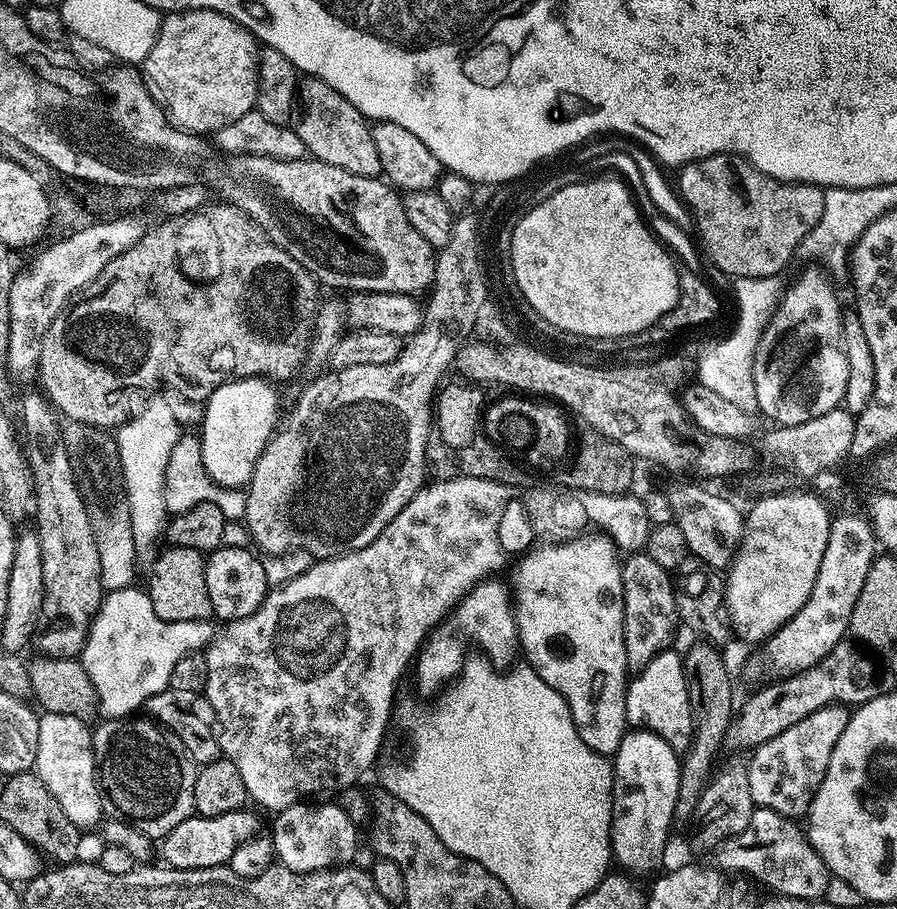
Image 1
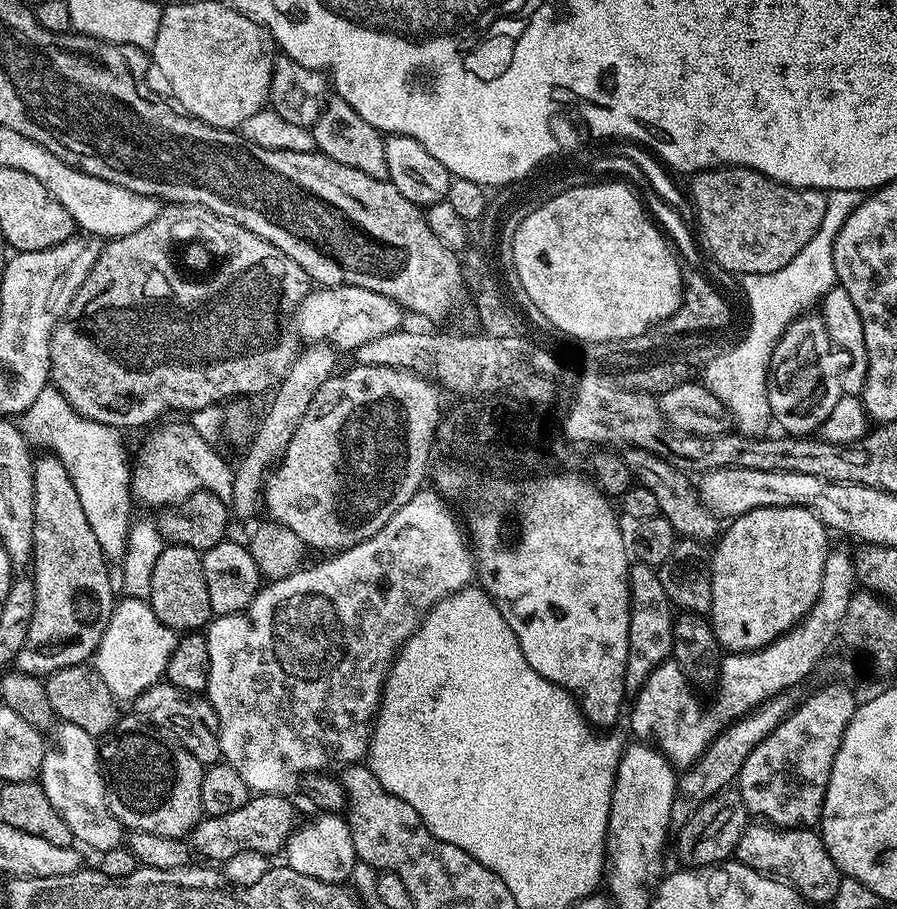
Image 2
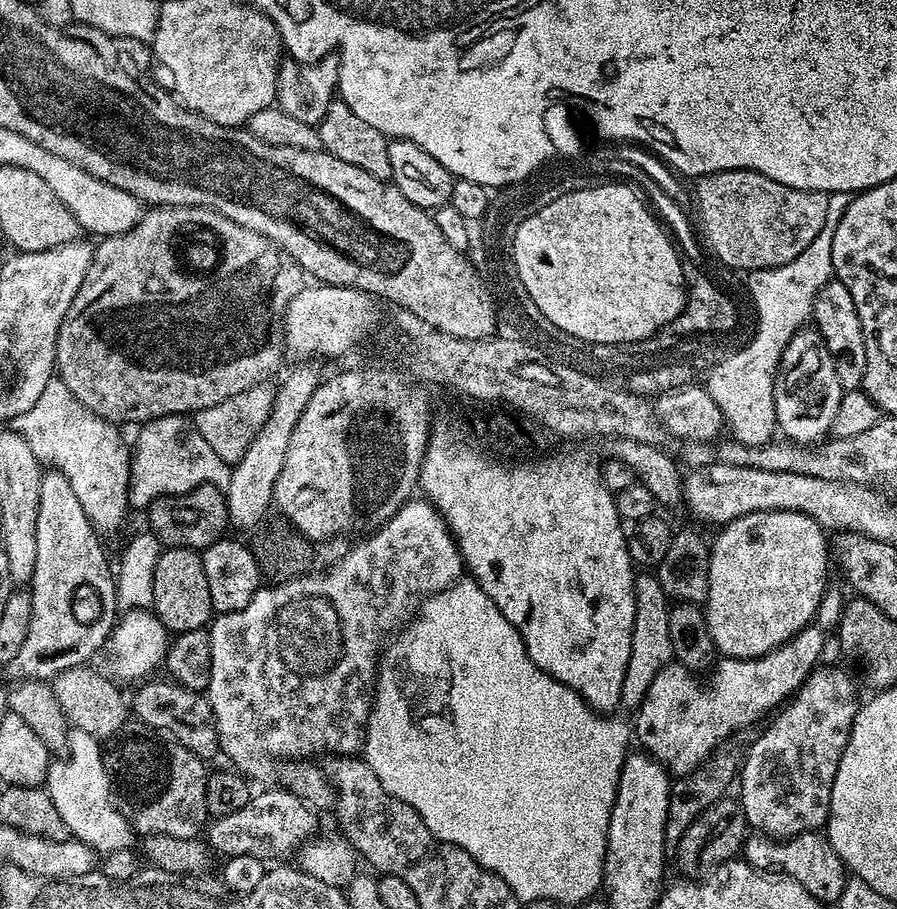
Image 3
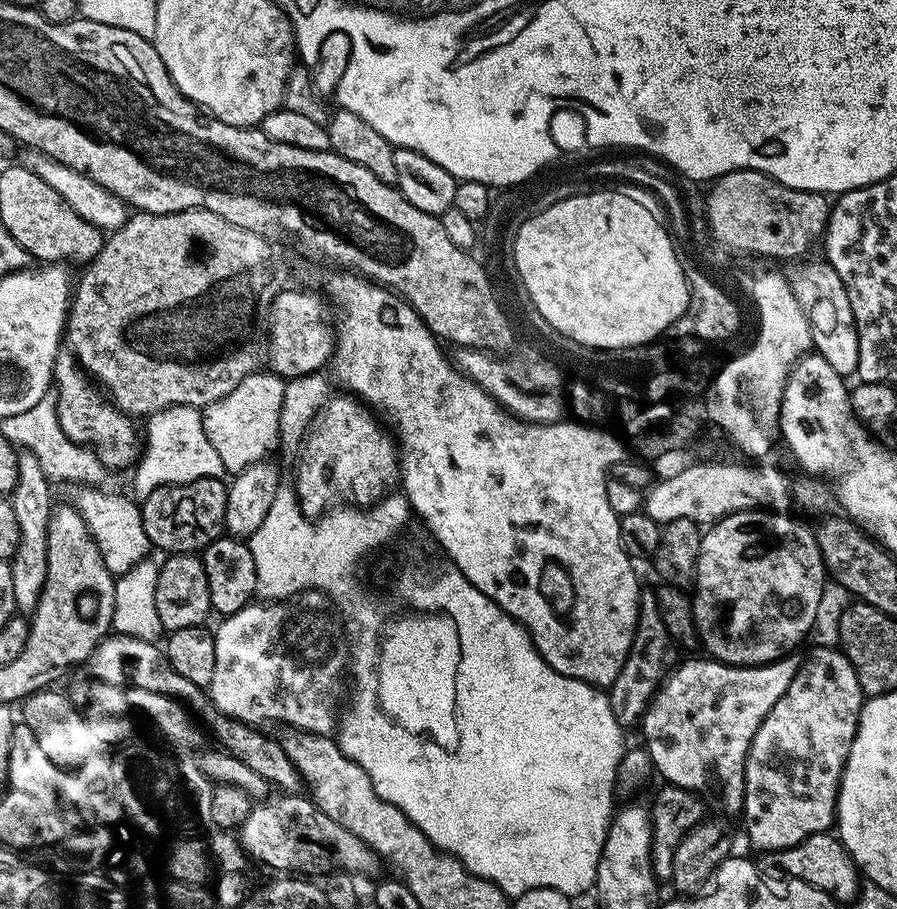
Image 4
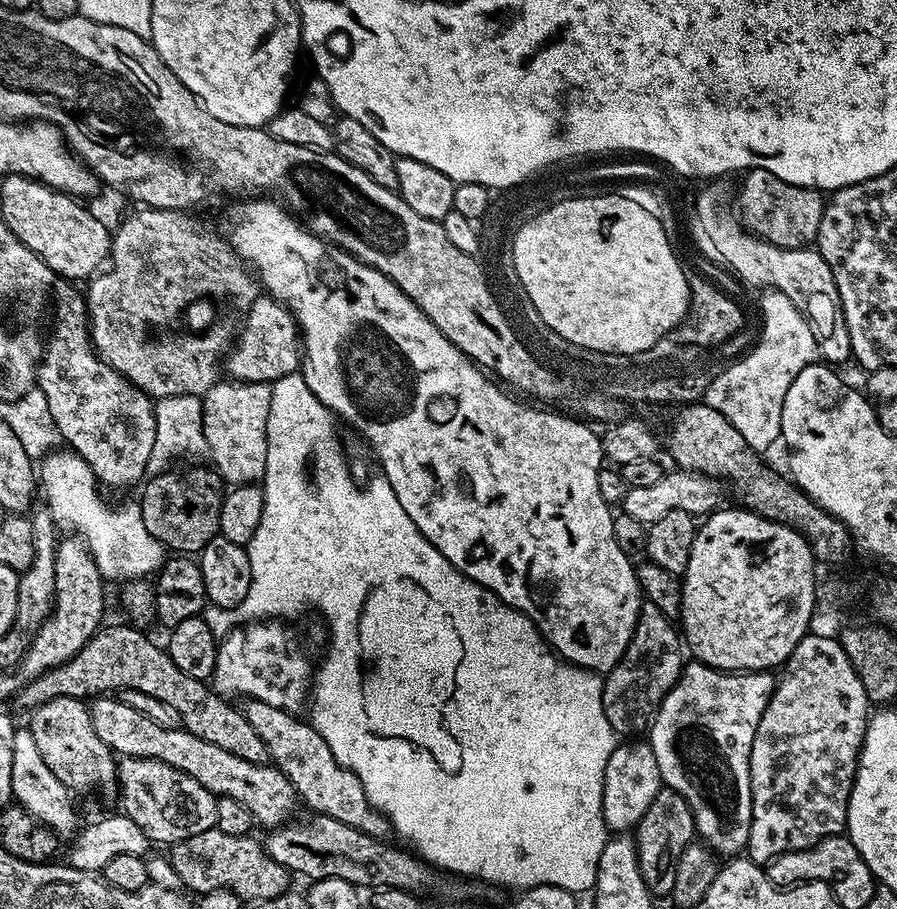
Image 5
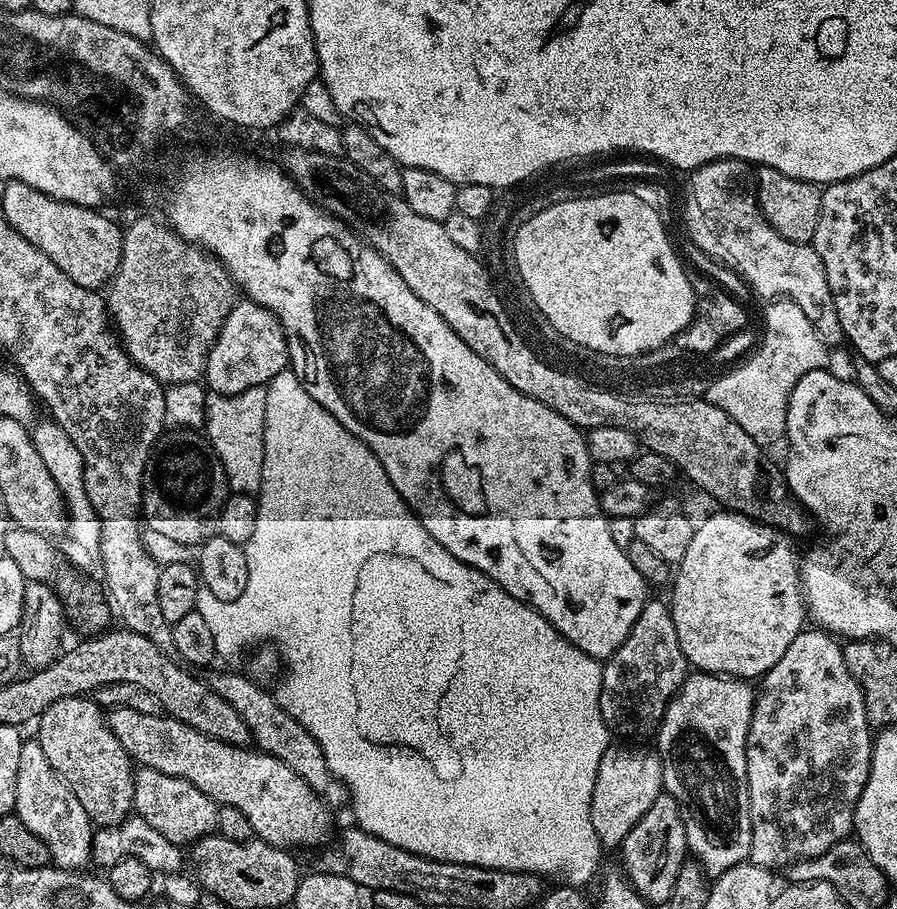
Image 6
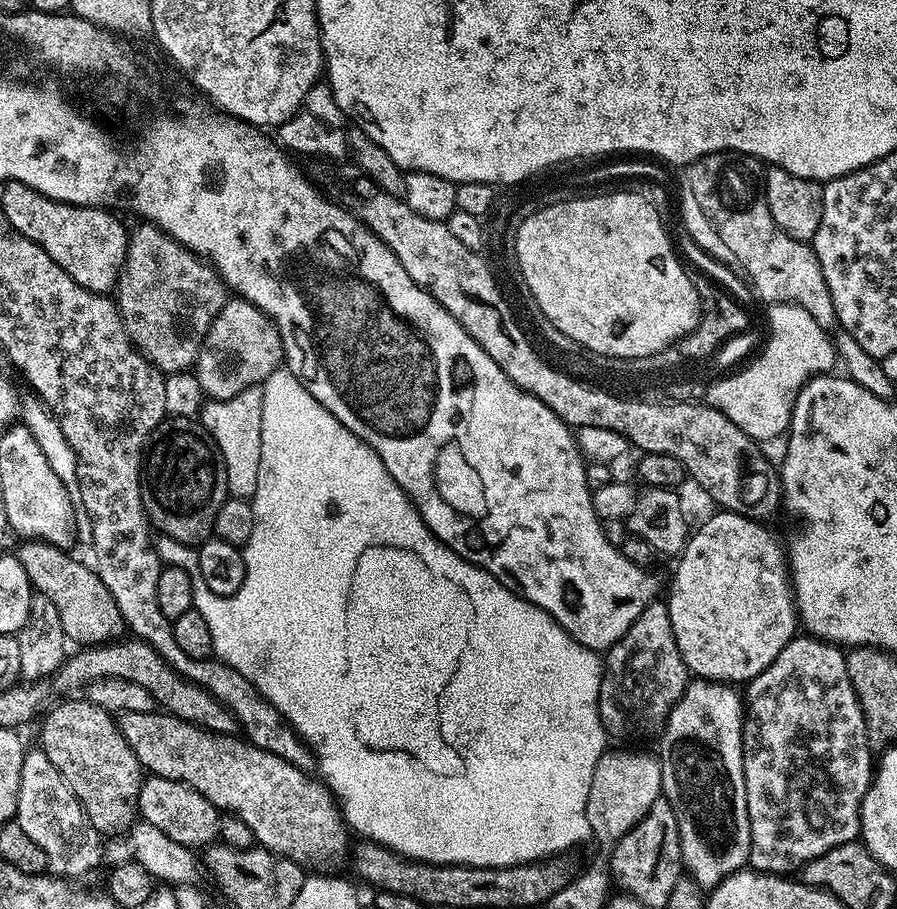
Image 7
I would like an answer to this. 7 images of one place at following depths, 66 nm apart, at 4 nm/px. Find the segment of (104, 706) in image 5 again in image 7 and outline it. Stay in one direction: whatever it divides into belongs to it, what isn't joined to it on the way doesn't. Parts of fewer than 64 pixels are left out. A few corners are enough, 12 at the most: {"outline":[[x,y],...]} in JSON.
{"outline":[[163,710],[121,712],[145,773],[328,874],[350,829],[315,775]]}

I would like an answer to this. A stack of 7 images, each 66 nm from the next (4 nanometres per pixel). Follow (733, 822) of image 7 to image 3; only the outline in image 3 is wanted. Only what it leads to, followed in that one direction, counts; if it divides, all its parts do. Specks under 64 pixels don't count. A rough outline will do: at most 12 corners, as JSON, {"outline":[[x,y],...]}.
{"outline":[[846,600],[705,684],[666,665],[634,712],[641,749],[679,778],[775,713],[821,663]]}

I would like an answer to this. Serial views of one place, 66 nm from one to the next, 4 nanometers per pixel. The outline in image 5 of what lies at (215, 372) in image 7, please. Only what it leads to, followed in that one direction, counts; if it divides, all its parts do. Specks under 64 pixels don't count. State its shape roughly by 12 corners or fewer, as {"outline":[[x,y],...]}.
{"outline":[[261,294],[226,372],[266,383],[297,371],[302,337],[287,306]]}

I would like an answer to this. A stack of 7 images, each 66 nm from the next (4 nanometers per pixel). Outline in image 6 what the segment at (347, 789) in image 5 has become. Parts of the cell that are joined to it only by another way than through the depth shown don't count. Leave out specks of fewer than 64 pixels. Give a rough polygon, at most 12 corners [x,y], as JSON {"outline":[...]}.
{"outline":[[240,672],[207,677],[259,751],[286,762],[325,804],[347,805],[318,742]]}

